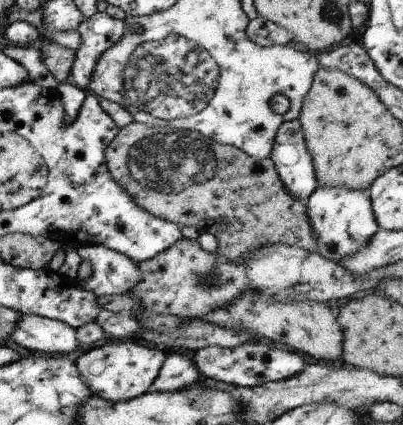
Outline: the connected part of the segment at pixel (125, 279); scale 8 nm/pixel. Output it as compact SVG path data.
M85 244L76 249L82 260L92 265L92 274L84 280L75 279L84 290L99 296L124 294L140 280L138 264L126 254L101 244Z

